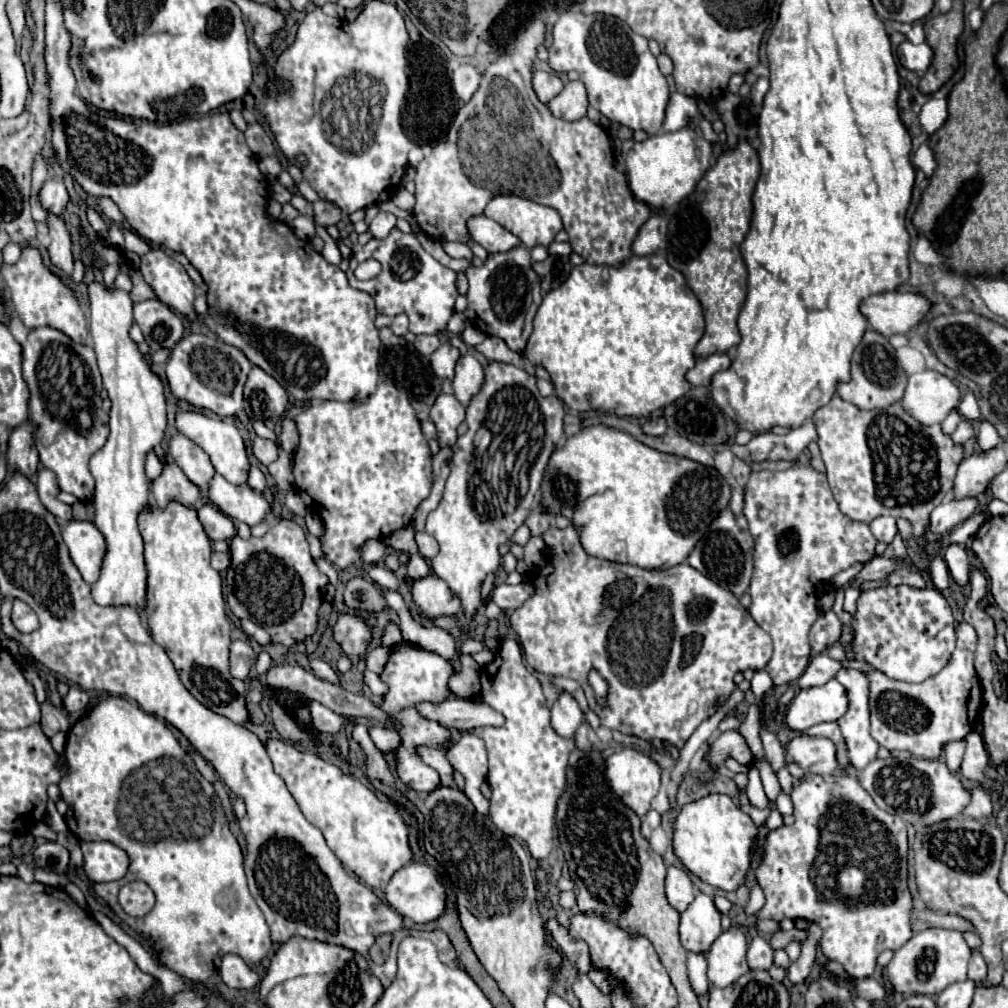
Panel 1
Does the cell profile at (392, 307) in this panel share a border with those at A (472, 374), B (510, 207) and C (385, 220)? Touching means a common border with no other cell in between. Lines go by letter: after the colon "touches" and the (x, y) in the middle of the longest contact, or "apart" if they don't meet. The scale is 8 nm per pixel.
A: apart
B: apart
C: touches (387, 234)

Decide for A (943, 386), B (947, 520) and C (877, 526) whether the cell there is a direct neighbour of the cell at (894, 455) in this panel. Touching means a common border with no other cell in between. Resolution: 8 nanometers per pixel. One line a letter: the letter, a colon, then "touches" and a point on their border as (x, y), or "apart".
A: touches (915, 418)
B: touches (932, 511)
C: touches (882, 515)

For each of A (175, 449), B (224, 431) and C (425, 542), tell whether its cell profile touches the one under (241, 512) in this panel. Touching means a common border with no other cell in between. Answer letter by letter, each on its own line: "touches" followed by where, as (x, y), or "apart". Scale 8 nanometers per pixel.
A: touches (209, 482)
B: touches (229, 481)
C: apart

